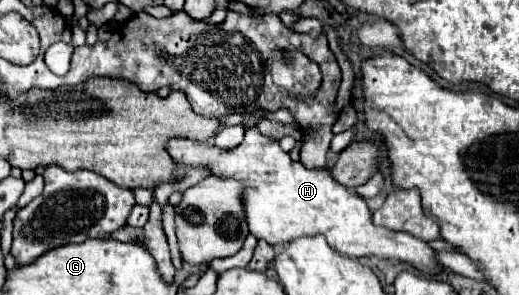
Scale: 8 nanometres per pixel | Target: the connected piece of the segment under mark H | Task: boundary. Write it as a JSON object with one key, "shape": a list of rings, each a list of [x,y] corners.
{"shape":[[[248,128],[244,142],[230,152],[224,152],[212,144],[200,144],[186,138],[170,140],[166,144],[166,150],[182,164],[208,166],[216,176],[234,176],[238,180],[244,180],[246,220],[250,232],[258,240],[266,240],[274,246],[278,242],[290,242],[300,236],[324,234],[330,246],[340,254],[356,258],[378,256],[386,260],[402,260],[428,274],[440,274],[444,270],[438,260],[438,252],[430,248],[430,244],[406,232],[394,232],[382,226],[374,226],[372,210],[362,196],[358,196],[352,188],[336,182],[328,168],[310,170],[302,162],[290,160],[289,153],[282,150],[276,140],[262,136],[257,128]]]}

